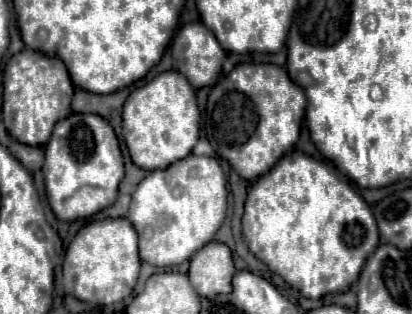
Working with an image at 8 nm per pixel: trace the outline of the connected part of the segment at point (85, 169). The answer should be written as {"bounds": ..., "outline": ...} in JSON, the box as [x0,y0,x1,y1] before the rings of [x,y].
{"bounds":[42,114,124,220],"outline":[[[70,114],[58,122],[46,144],[42,174],[50,208],[58,220],[86,220],[112,206],[118,196],[118,184],[124,178],[124,158],[110,122],[96,114]]]}

